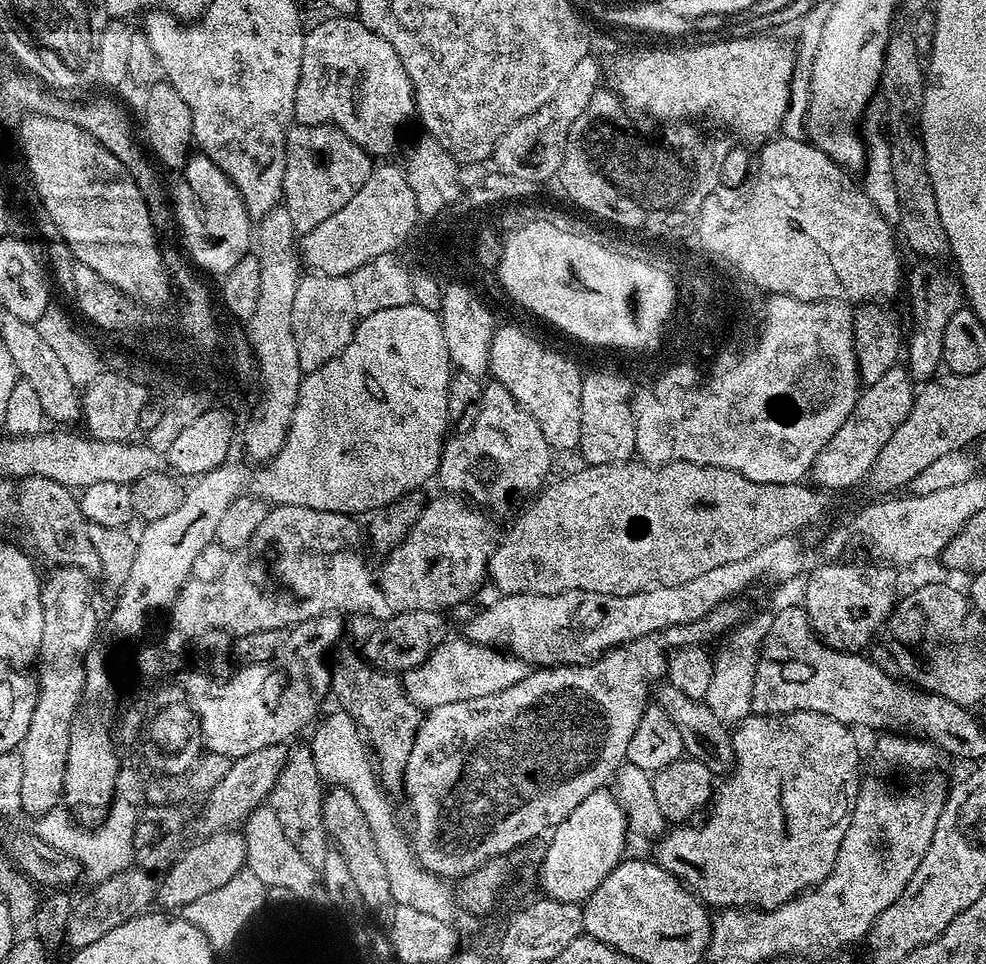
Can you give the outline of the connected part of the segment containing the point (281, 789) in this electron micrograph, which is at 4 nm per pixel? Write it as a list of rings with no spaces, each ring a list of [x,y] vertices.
[[[306,746],[292,748],[287,753],[285,768],[278,774],[277,782],[266,799],[267,807],[278,814],[278,826],[286,830],[286,838],[290,838],[302,855],[309,858],[324,858],[330,852],[330,837],[324,825],[325,791],[326,784],[319,774],[313,749]]]

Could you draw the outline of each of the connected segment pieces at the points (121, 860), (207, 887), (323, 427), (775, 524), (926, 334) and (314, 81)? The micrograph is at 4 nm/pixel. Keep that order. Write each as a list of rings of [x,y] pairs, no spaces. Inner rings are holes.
[[[113,799],[112,807],[97,823],[101,823],[97,828],[81,826],[67,807],[57,806],[50,809],[48,813],[35,817],[30,829],[38,838],[42,838],[43,842],[48,842],[50,846],[60,850],[62,854],[68,854],[75,858],[81,866],[83,875],[92,879],[90,881],[106,880],[118,871],[118,866],[129,863],[130,849],[134,842],[134,830],[138,819],[137,805],[134,806],[130,801],[120,799]],[[79,826],[84,828],[79,828]]]
[[[225,830],[205,835],[196,845],[185,847],[180,855],[176,857],[176,863],[163,873],[163,878],[159,881],[156,889],[155,903],[164,910],[182,910],[190,906],[190,902],[211,894],[214,890],[219,890],[221,886],[226,886],[234,874],[238,874],[246,867],[246,842],[244,833],[240,830]]]
[[[415,302],[406,306],[398,306],[390,310],[378,310],[374,314],[363,317],[356,325],[356,333],[350,342],[330,362],[321,368],[313,368],[301,379],[298,390],[298,402],[294,406],[292,421],[286,434],[286,442],[282,450],[266,466],[260,466],[252,476],[251,493],[257,500],[263,500],[269,505],[285,504],[286,506],[310,506],[310,510],[330,510],[355,517],[356,512],[375,513],[405,499],[407,492],[420,488],[428,479],[435,477],[440,470],[440,455],[444,453],[444,445],[448,432],[448,412],[450,413],[450,389],[454,375],[454,365],[446,338],[441,317],[433,309],[424,308]]]
[[[633,458],[622,464],[590,464],[581,469],[581,472],[576,472],[573,476],[562,477],[557,484],[549,483],[531,501],[533,504],[513,522],[512,529],[505,536],[503,533],[488,563],[487,579],[497,588],[495,590],[497,593],[505,596],[510,594],[561,596],[567,592],[593,592],[607,596],[625,596],[662,586],[682,586],[702,574],[707,574],[710,570],[715,570],[718,566],[726,566],[730,562],[742,562],[742,558],[750,558],[750,554],[758,554],[762,546],[770,546],[770,542],[778,542],[778,538],[799,533],[799,528],[808,528],[811,524],[818,523],[823,518],[824,512],[832,508],[833,497],[819,487],[807,488],[807,483],[804,482],[798,484],[750,482],[750,478],[734,470],[722,470],[718,466],[698,466],[690,462],[674,462],[657,466]]]
[[[921,259],[920,264],[916,264],[912,268],[912,273],[906,276],[906,296],[912,299],[912,333],[906,336],[906,367],[917,381],[924,382],[929,378],[935,377],[941,371],[944,355],[942,354],[942,334],[946,334],[946,326],[950,323],[950,318],[954,318],[954,314],[958,314],[958,310],[965,307],[963,287],[955,275],[952,276],[944,269],[943,263],[934,260]]]
[[[332,14],[329,20],[324,20],[321,24],[316,24],[307,29],[304,34],[304,45],[302,46],[302,70],[298,78],[298,90],[296,91],[296,114],[294,117],[296,124],[334,124],[338,128],[344,129],[344,132],[350,139],[358,142],[373,157],[386,156],[388,158],[392,151],[400,144],[400,135],[404,132],[404,127],[411,122],[412,116],[417,115],[416,95],[412,89],[410,78],[406,74],[406,66],[402,66],[402,58],[398,58],[398,50],[386,42],[370,26],[363,24],[355,15],[352,14]]]

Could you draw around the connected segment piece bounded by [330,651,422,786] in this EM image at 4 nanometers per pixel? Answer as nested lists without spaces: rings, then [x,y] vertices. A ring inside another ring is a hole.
[[[359,651],[356,652],[344,652],[336,661],[331,661],[331,695],[334,700],[336,696],[340,703],[337,705],[353,719],[357,729],[362,734],[364,731],[363,739],[374,757],[380,784],[403,785],[406,762],[420,733],[422,710],[399,683],[391,684],[385,673],[373,668]]]

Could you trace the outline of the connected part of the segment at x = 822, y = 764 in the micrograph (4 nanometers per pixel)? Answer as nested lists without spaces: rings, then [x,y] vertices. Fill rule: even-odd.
[[[791,712],[785,716],[757,716],[755,714],[748,716],[743,722],[735,725],[732,732],[732,749],[736,755],[736,762],[732,765],[730,775],[725,779],[729,780],[725,784],[717,783],[715,785],[710,805],[712,816],[705,815],[699,822],[689,822],[665,831],[664,835],[659,837],[657,844],[660,845],[657,846],[656,853],[654,853],[656,863],[662,866],[662,870],[674,874],[681,884],[691,888],[704,901],[705,905],[711,906],[713,909],[716,907],[716,910],[777,908],[790,902],[801,892],[815,888],[817,884],[828,877],[838,858],[838,850],[842,846],[842,838],[846,838],[846,826],[850,826],[850,818],[856,805],[856,795],[862,783],[860,748],[856,745],[855,734],[857,735],[849,725],[817,712]]]

